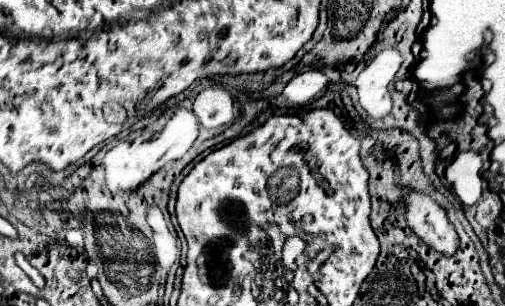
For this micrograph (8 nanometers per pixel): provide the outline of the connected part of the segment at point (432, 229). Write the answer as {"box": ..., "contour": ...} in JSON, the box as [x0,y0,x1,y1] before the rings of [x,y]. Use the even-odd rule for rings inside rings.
{"box":[407,195,457,255],"contour":[[[407,195],[407,223],[431,249],[453,255],[457,251],[457,233],[447,221],[445,209],[427,195]]]}

